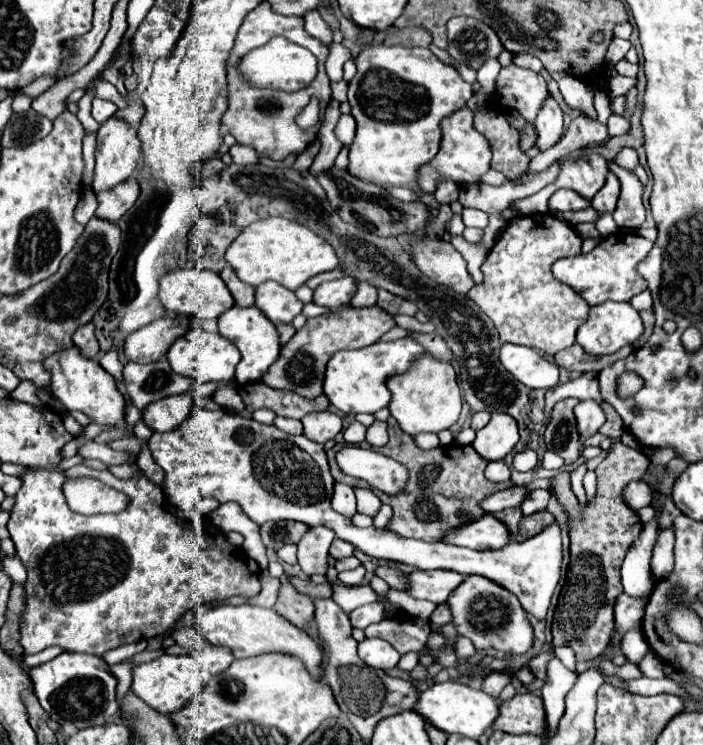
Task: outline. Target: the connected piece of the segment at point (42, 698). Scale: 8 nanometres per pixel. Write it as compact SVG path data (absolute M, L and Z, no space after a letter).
M63 652L57 658L39 664L35 668L29 668L29 678L33 680L33 692L39 698L39 704L43 706L43 710L49 714L49 718L53 718L55 722L61 724L61 728L89 728L89 726L101 726L107 724L119 710L119 704L115 700L115 676L109 672L109 666L93 654L83 654L83 652Z

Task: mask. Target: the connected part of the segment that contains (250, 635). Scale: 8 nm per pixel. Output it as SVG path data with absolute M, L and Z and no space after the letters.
M217 606L217 608L211 608L203 614L203 610L197 610L197 628L201 630L201 634L211 642L211 644L217 644L217 646L229 646L233 656L235 658L251 658L251 656L261 656L263 652L281 652L281 654L287 654L287 656L297 656L303 664L305 664L305 670L315 678L319 680L323 676L323 652L319 648L319 644L303 630L299 630L297 626L293 626L289 620L281 618L275 610L269 610L269 608L259 608L259 606Z

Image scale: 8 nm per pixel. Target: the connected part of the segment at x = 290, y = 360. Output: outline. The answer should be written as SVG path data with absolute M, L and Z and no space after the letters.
M345 306L337 312L327 312L315 318L309 318L307 324L295 332L295 336L281 348L279 360L269 368L269 372L263 376L263 382L271 388L291 390L305 398L315 398L323 392L323 374L325 364L329 362L331 354L337 350L351 350L351 348L363 348L377 342L385 332L395 328L395 320L391 314L387 314L381 306L367 306L367 308L355 308Z

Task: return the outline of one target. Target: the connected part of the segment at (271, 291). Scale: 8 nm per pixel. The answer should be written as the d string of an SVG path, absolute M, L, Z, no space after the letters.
M265 282L255 288L255 306L273 322L291 322L303 308L303 302L295 292L287 290L277 282Z

